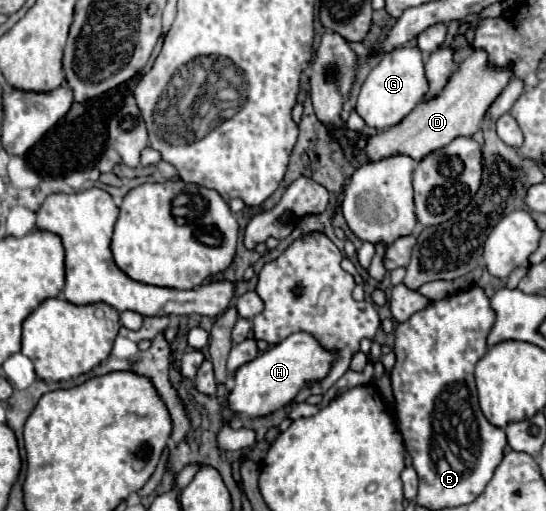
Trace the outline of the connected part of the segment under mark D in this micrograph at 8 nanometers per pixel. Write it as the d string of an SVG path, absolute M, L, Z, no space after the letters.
M469 51L461 67L451 75L443 93L431 101L417 105L399 125L381 131L381 137L371 137L365 147L365 157L369 157L369 161L377 161L379 157L389 157L391 153L407 153L415 157L415 161L419 161L427 153L451 143L459 135L471 137L475 131L479 131L485 111L505 89L509 79L509 69L489 67L487 55L483 51Z

